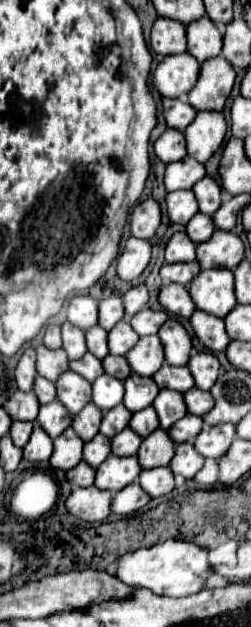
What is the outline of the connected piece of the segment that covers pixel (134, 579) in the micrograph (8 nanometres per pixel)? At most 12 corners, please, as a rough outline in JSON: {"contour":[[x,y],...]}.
{"contour":[[166,540],[120,556],[114,576],[168,596],[212,574],[204,548]]}

